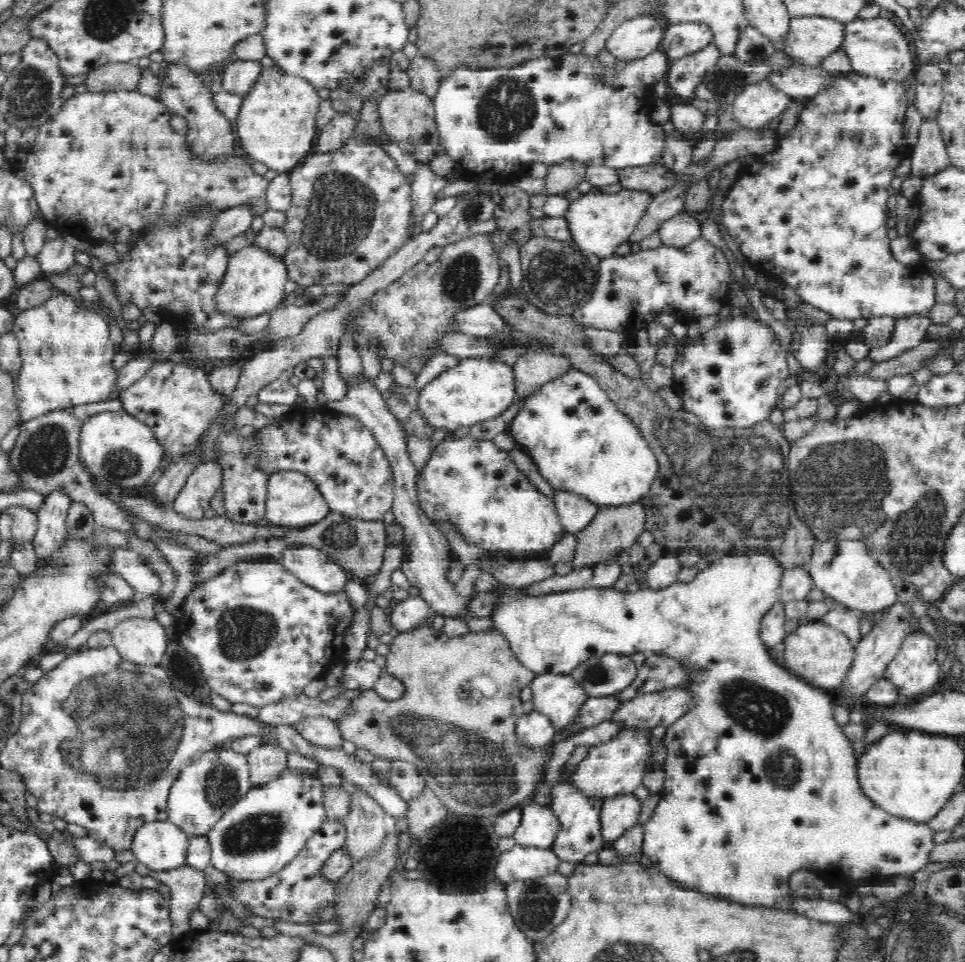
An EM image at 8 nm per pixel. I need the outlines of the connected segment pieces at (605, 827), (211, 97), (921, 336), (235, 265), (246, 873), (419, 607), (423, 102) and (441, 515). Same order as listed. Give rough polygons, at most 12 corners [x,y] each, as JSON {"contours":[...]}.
{"contours":[[[612,798],[601,809],[601,835],[611,847],[639,824],[641,802]],[[169,64],[156,101],[189,124],[210,160],[234,148],[232,121],[204,74]],[[929,317],[900,318],[896,334],[871,360],[887,361],[927,339]],[[255,244],[229,258],[215,314],[241,323],[286,298],[287,269]],[[294,772],[253,788],[205,836],[239,886],[276,878],[328,821]],[[422,597],[399,601],[391,612],[393,633],[427,626],[434,617]],[[410,87],[379,100],[381,132],[418,163],[443,154],[435,106]],[[443,440],[422,510],[526,561],[566,533],[492,441]]]}

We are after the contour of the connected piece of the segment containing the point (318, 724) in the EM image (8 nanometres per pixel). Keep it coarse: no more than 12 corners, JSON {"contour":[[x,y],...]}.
{"contour":[[328,717],[296,723],[297,734],[324,750],[343,748],[344,736]]}

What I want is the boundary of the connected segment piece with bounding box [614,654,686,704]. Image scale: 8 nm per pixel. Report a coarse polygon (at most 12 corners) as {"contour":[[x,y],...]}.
{"contour":[[646,655],[618,704],[682,687],[686,671],[662,655]]}

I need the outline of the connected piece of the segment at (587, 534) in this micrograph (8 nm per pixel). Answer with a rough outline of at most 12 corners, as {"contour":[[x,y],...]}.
{"contour":[[642,503],[600,507],[572,571],[616,560],[646,531]]}

